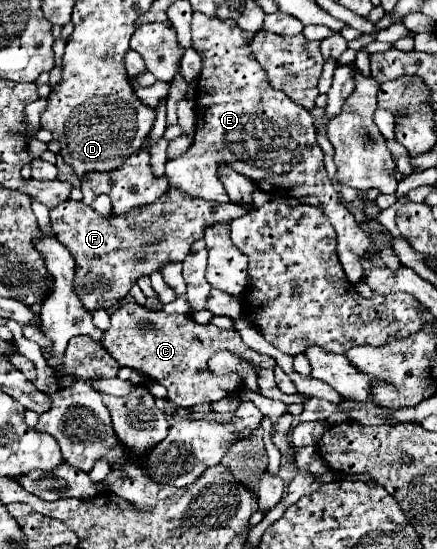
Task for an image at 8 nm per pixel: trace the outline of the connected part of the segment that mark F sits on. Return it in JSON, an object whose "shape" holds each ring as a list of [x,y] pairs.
{"shape":[[[172,189],[152,205],[134,209],[120,217],[112,215],[110,219],[104,219],[82,201],[66,199],[62,205],[50,211],[50,221],[56,239],[68,247],[76,259],[74,287],[80,291],[82,305],[86,305],[88,311],[94,311],[96,307],[108,309],[118,299],[126,297],[130,285],[138,277],[150,275],[166,261],[184,261],[190,245],[204,237],[206,227],[216,223],[230,223],[232,219],[244,217],[250,211],[252,209],[246,205],[232,201],[202,201]]]}

